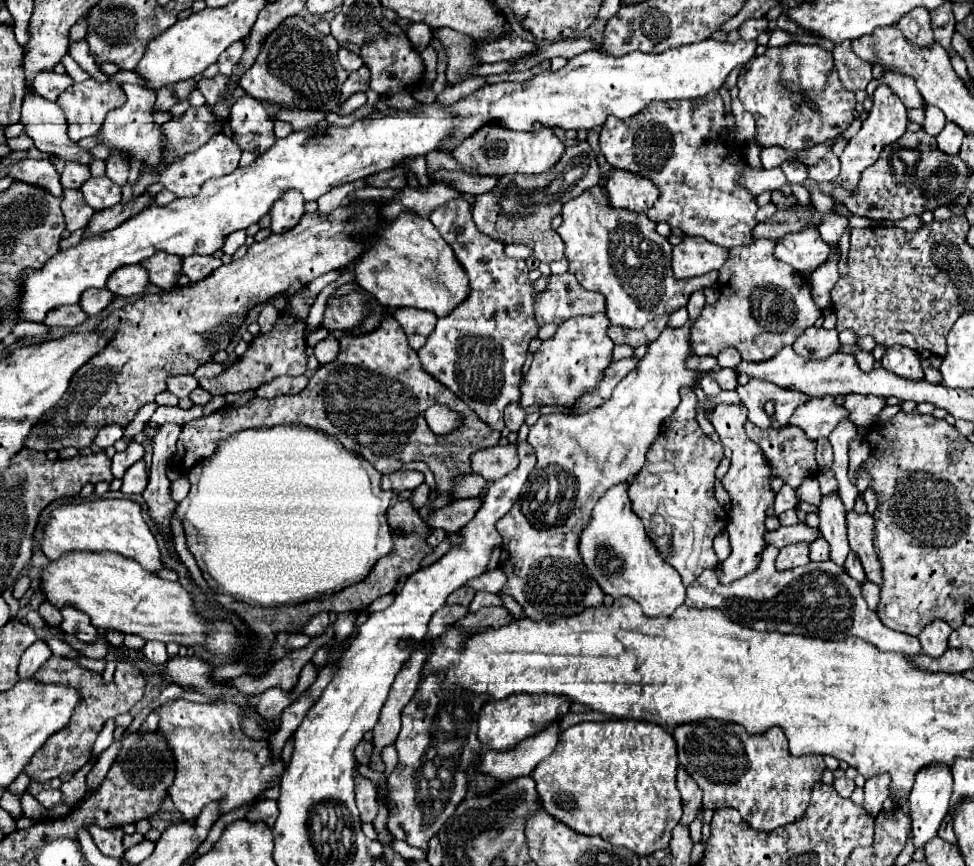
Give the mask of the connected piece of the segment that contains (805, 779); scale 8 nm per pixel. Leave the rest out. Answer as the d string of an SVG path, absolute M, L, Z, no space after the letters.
M704 720L698 724L680 724L672 732L676 746L678 746L678 760L680 766L686 768L686 772L696 780L696 784L704 792L704 808L716 810L722 806L732 806L736 808L742 818L754 828L762 832L770 832L778 826L786 826L800 816L804 816L810 800L810 790L812 784L816 784L824 772L824 760L822 756L792 756L788 752L788 740L784 732L774 726L768 732L762 734L746 734L744 728L732 724L732 722L722 722L722 720Z

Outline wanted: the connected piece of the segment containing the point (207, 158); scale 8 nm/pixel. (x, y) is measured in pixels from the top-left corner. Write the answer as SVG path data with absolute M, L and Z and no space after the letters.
M218 132L216 136L212 136L196 152L184 156L180 160L174 160L172 164L162 166L160 172L158 172L158 176L160 176L160 182L164 184L164 188L172 190L178 198L182 198L182 196L194 196L196 190L200 190L200 184L204 184L204 180L220 178L220 176L226 176L226 174L234 172L238 168L240 154L242 154L242 150L238 148L238 144L232 138L228 138L222 132Z

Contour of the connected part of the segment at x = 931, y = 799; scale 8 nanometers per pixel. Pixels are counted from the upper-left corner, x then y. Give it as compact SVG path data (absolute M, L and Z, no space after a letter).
M932 766L924 768L924 772L918 772L916 784L908 798L912 818L912 842L916 848L924 848L924 844L938 834L938 828L948 814L950 794L952 794L950 768Z

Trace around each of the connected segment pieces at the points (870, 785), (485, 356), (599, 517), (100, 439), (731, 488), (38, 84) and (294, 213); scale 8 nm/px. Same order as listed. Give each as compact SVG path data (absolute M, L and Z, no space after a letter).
M888 776L868 778L864 784L864 810L874 818L888 798Z
M452 200L452 204L446 204L444 208L436 208L429 219L440 230L442 238L452 246L454 254L458 256L464 270L468 272L472 292L466 298L466 302L460 304L450 316L438 318L434 332L428 336L426 344L418 350L420 362L424 364L428 374L432 374L456 396L460 396L460 400L466 402L488 426L502 430L504 428L502 412L508 404L520 400L518 384L522 376L522 366L528 354L528 344L538 334L538 320L534 316L534 302L538 292L534 290L534 284L528 278L526 260L504 256L504 244L492 240L488 234L476 228L466 200Z
M628 484L610 488L596 504L588 528L580 536L580 554L588 572L598 580L604 594L612 598L628 596L644 606L644 616L672 616L678 606L684 604L686 588L682 586L680 574L668 566L660 552L652 548L640 518L630 512Z
M108 424L104 428L100 428L94 444L102 450L106 450L108 446L112 446L116 440L120 440L124 436L124 428L120 424Z
M722 404L710 414L710 422L720 436L720 442L732 450L732 462L730 470L722 478L722 486L732 498L732 506L728 512L728 532L730 532L730 546L732 552L730 556L718 566L716 574L720 584L730 584L732 580L744 578L750 572L754 572L762 560L762 550L766 548L764 542L764 518L766 518L766 508L774 504L774 494L770 490L770 472L768 464L764 464L764 458L760 456L760 448L752 444L744 432L744 422L746 422L746 408L744 404L728 406Z
M40 72L34 80L34 92L46 100L56 102L56 98L70 86L74 80L68 74L56 74L56 72Z
M286 192L282 200L272 206L272 232L282 234L292 230L304 214L304 198L300 192Z

